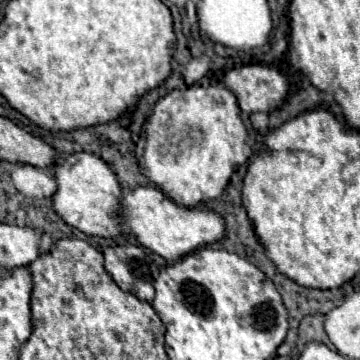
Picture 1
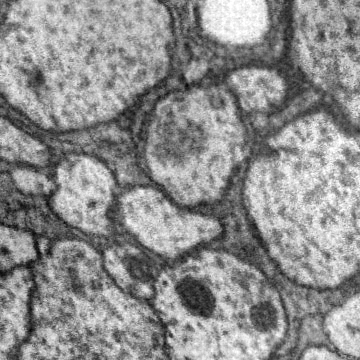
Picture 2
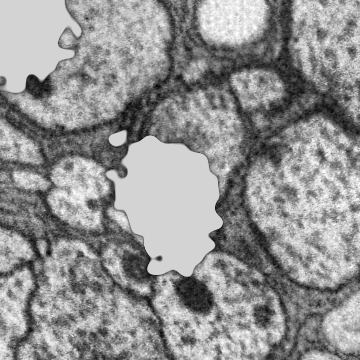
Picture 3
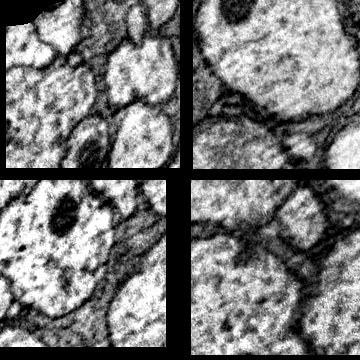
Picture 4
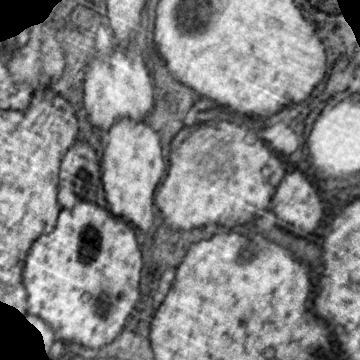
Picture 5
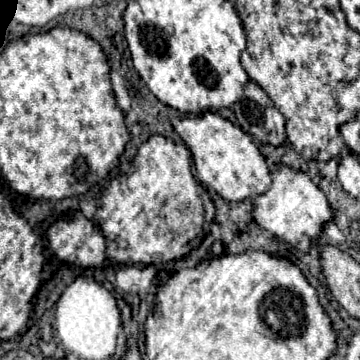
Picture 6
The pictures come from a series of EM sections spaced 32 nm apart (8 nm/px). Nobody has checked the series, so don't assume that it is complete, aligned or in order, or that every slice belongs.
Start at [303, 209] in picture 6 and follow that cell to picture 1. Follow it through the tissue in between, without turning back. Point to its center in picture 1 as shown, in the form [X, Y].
[90, 196]

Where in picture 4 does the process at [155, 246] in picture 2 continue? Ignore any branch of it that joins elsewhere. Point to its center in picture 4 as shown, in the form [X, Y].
[142, 145]

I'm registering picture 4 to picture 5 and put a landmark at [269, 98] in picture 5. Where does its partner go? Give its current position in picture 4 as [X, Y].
[295, 104]

